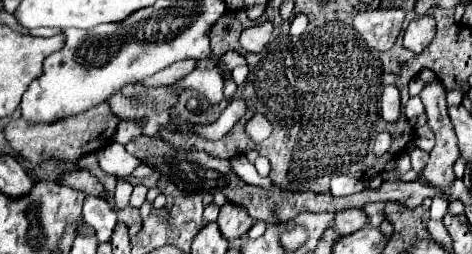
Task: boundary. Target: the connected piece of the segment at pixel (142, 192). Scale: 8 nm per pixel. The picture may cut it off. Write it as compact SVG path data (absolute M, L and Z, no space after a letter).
M140 184L134 187L133 192L130 197L130 205L135 208L140 208L146 199L148 189Z

